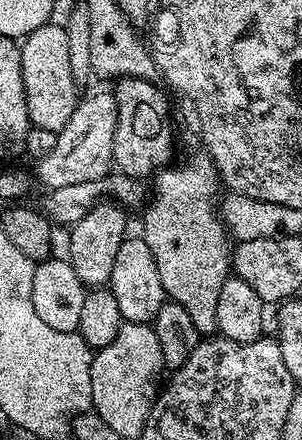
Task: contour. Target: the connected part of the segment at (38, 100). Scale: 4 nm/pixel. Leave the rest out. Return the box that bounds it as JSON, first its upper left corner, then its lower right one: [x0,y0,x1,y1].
[20,23,79,133]

